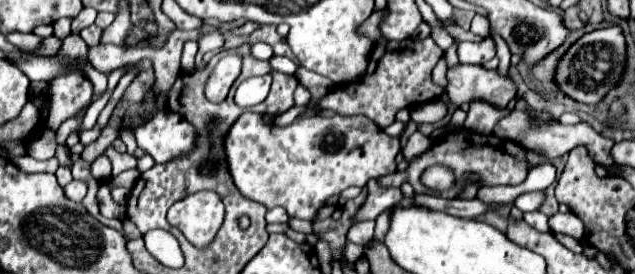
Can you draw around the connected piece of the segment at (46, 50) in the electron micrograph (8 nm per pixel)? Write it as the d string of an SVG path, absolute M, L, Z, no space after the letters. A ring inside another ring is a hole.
M55 36L43 38L43 42L35 48L35 52L25 52L25 54L33 54L33 56L55 56L61 50L61 40Z

